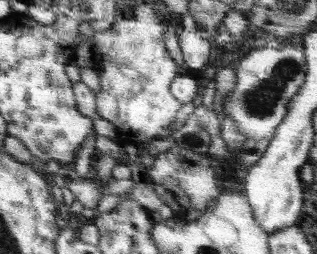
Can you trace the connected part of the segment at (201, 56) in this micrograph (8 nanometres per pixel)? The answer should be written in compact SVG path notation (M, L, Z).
M177 29L178 42L187 72L197 74L197 70L209 70L207 65L211 54L207 37L199 30L186 32Z

